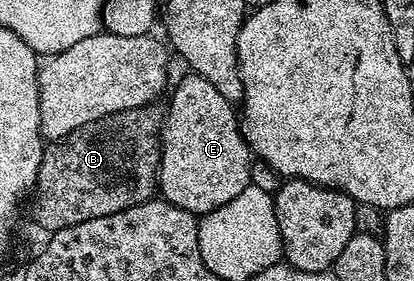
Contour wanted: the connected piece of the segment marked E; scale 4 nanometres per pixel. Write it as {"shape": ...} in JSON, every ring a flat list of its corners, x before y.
{"shape":[[185,73,169,99,169,108,166,106,163,112,161,163,157,173,160,198,200,217,227,205,227,201,235,201,235,197,239,197,243,189,250,187,254,160,251,158,249,144,241,134,238,112,234,104,229,103,227,97,223,97,223,93,219,93,215,85,211,85,211,81,207,81,207,77]]}

